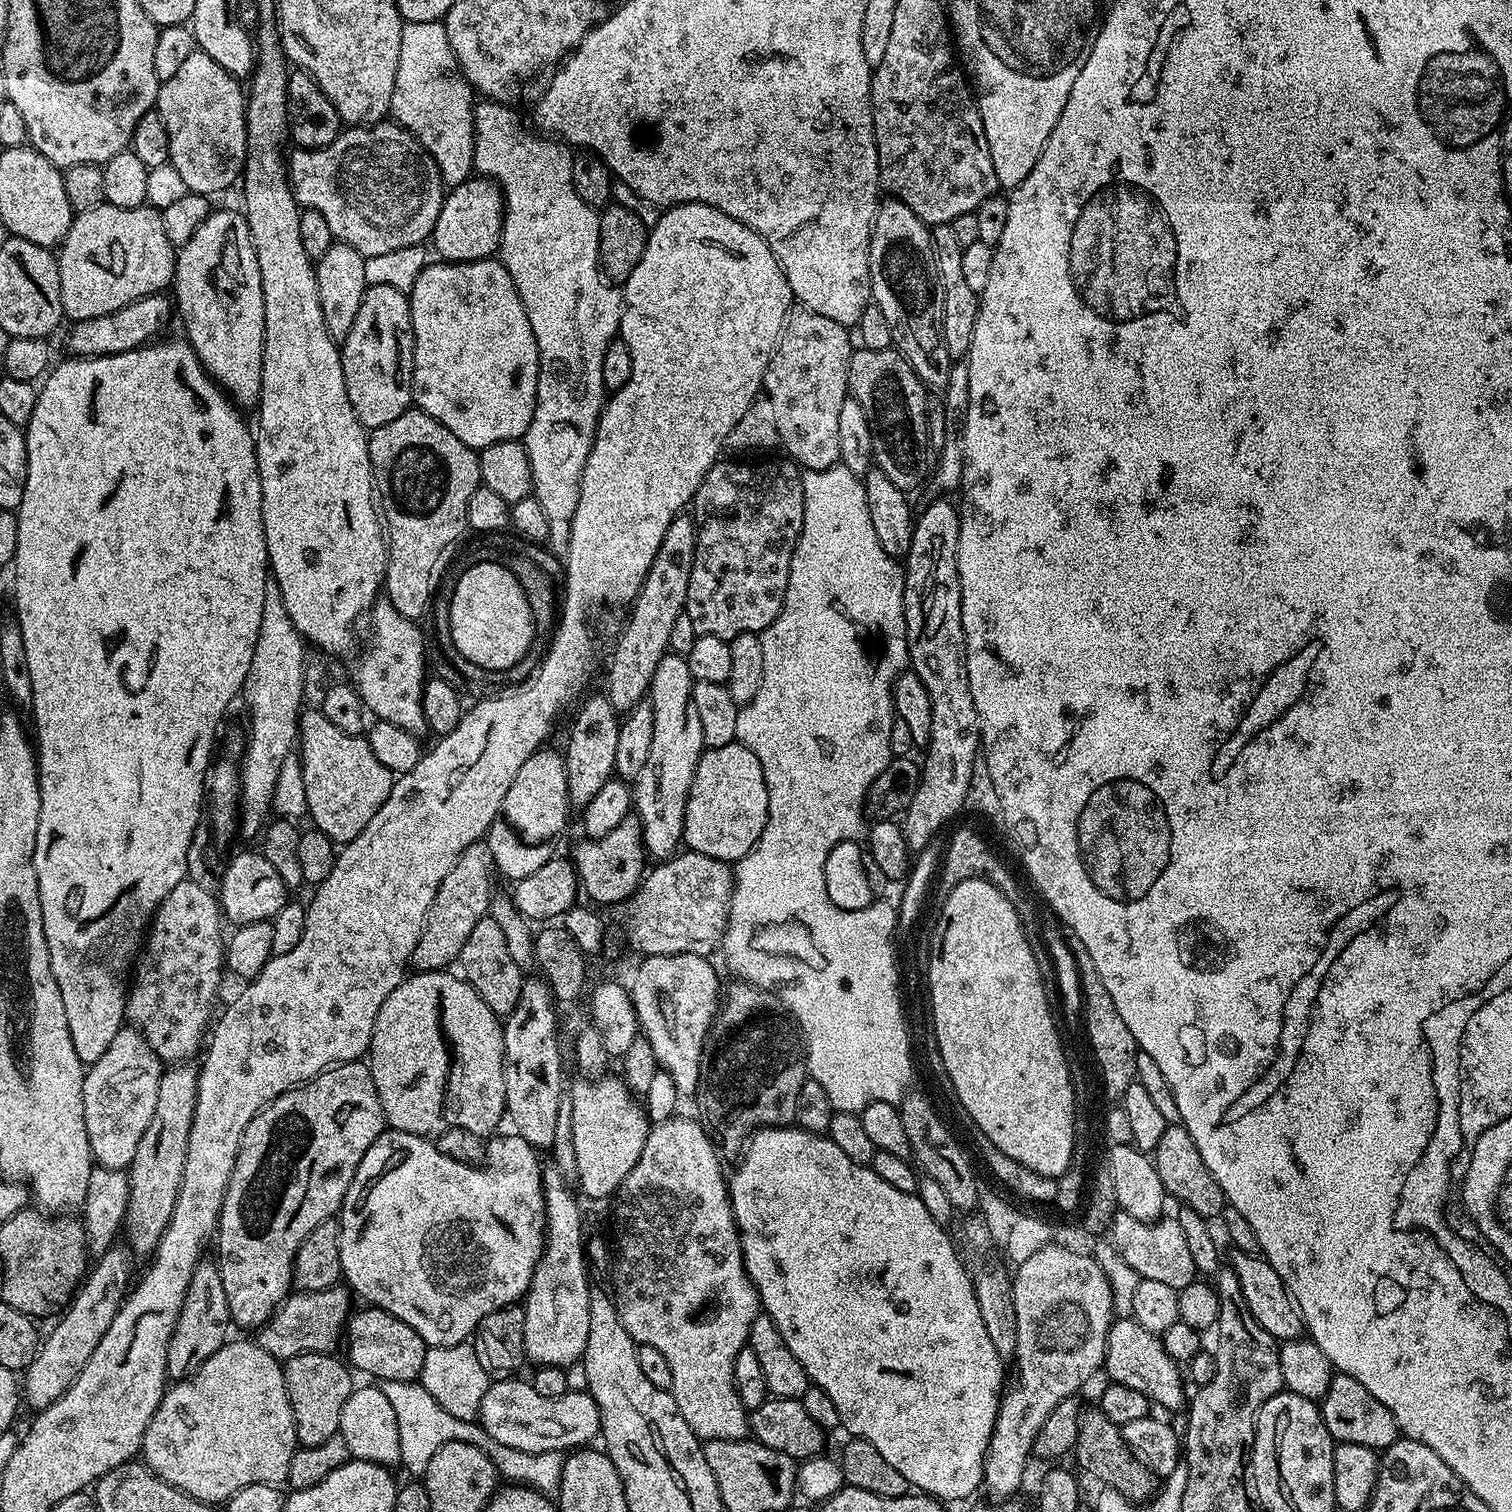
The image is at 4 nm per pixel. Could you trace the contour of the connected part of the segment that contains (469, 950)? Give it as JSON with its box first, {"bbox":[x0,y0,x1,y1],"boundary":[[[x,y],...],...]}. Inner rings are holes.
{"bbox":[458,915,526,1014],"boundary":[[[492,915],[474,922],[474,930],[470,930],[470,938],[466,938],[466,946],[462,946],[460,951],[458,968],[468,985],[480,995],[486,1006],[490,1006],[492,1012],[507,1014],[514,1010],[514,1006],[518,1006],[526,972],[518,966],[518,962],[514,962],[514,957],[506,946],[506,937]]]}

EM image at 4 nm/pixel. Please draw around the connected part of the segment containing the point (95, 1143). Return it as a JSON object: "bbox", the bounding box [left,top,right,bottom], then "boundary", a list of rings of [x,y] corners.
{"bbox":[82,1026,165,1169],"boundary":[[[134,1026],[120,1028],[118,1034],[114,1034],[106,1054],[102,1054],[98,1062],[87,1065],[82,1082],[82,1110],[86,1118],[86,1138],[90,1142],[93,1161],[99,1167],[131,1169],[134,1150],[138,1150],[138,1142],[142,1142],[142,1134],[146,1134],[146,1126],[150,1126],[154,1118],[158,1086],[165,1071],[165,1065],[158,1054],[154,1054],[150,1042]]]}

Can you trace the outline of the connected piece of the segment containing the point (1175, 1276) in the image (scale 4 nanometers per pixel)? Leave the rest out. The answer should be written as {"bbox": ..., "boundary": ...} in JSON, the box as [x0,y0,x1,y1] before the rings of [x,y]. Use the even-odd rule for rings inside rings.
{"bbox":[1110,1211,1198,1290],"boundary":[[[1117,1211],[1110,1229],[1111,1243],[1116,1245],[1116,1253],[1140,1276],[1141,1280],[1163,1282],[1177,1290],[1193,1284],[1198,1279],[1194,1257],[1186,1243],[1186,1234],[1179,1219],[1161,1218],[1154,1221],[1135,1220],[1130,1214]]]}

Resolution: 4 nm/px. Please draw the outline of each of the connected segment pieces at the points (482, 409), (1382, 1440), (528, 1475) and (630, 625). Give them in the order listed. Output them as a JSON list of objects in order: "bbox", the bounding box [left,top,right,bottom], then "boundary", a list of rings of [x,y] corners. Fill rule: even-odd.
[{"bbox":[407,258,538,449],"boundary":[[[496,258],[486,260],[467,260],[466,262],[432,262],[424,267],[418,280],[414,282],[411,292],[407,293],[412,319],[412,394],[414,404],[419,411],[430,414],[442,426],[451,428],[454,438],[466,442],[474,449],[485,448],[494,442],[506,442],[523,437],[524,429],[532,421],[534,390],[538,386],[538,342],[532,339],[530,318],[526,318],[526,310],[510,274],[503,262]]]},{"bbox":[1320,1374,1402,1450],"boundary":[[[1343,1374],[1333,1375],[1330,1390],[1326,1390],[1320,1404],[1320,1413],[1333,1441],[1341,1444],[1357,1444],[1383,1450],[1402,1436],[1398,1422],[1394,1422],[1394,1414],[1390,1414],[1390,1410],[1386,1410],[1386,1406],[1382,1406],[1382,1402],[1378,1402],[1378,1398],[1374,1398],[1366,1386],[1362,1386],[1362,1382]]]},{"bbox":[378,1380,565,1498],"boundary":[[[389,1380],[379,1381],[378,1387],[386,1394],[387,1401],[394,1409],[395,1417],[398,1420],[398,1445],[401,1451],[399,1467],[404,1467],[409,1472],[409,1477],[423,1477],[424,1467],[446,1446],[446,1442],[470,1442],[470,1446],[478,1446],[490,1462],[494,1462],[497,1473],[504,1476],[505,1481],[516,1486],[532,1488],[542,1495],[552,1498],[560,1491],[560,1475],[564,1465],[565,1453],[543,1452],[534,1454],[526,1450],[514,1450],[514,1446],[502,1446],[502,1442],[494,1442],[486,1434],[486,1430],[480,1427],[479,1423],[454,1418],[454,1414],[449,1414],[447,1410],[442,1410],[438,1402],[434,1402],[434,1397],[422,1387],[419,1382],[407,1380],[406,1382],[390,1382]]]},{"bbox":[606,514,696,713],"boundary":[[[681,514],[674,517],[670,526],[666,526],[666,534],[662,538],[662,546],[658,546],[658,554],[654,554],[654,562],[646,574],[640,587],[640,593],[630,605],[630,611],[620,629],[619,636],[611,645],[612,657],[608,660],[608,689],[606,695],[610,703],[616,707],[617,713],[629,712],[638,706],[640,700],[648,695],[648,687],[654,678],[654,670],[658,670],[658,662],[669,651],[670,630],[678,616],[685,613],[686,590],[690,586],[690,570],[694,562],[696,549],[696,522],[691,515]]]}]

